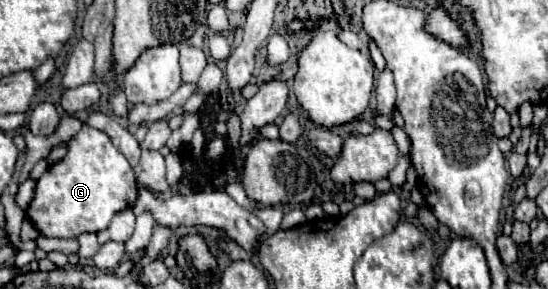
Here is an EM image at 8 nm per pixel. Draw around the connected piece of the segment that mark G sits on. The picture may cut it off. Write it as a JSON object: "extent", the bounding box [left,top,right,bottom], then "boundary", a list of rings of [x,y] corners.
{"extent":[27,125,139,239],"boundary":[[[83,125],[69,141],[69,153],[53,163],[37,181],[27,219],[45,237],[75,239],[81,233],[97,233],[105,229],[111,217],[137,201],[139,185],[125,155],[113,147],[107,133]]]}

